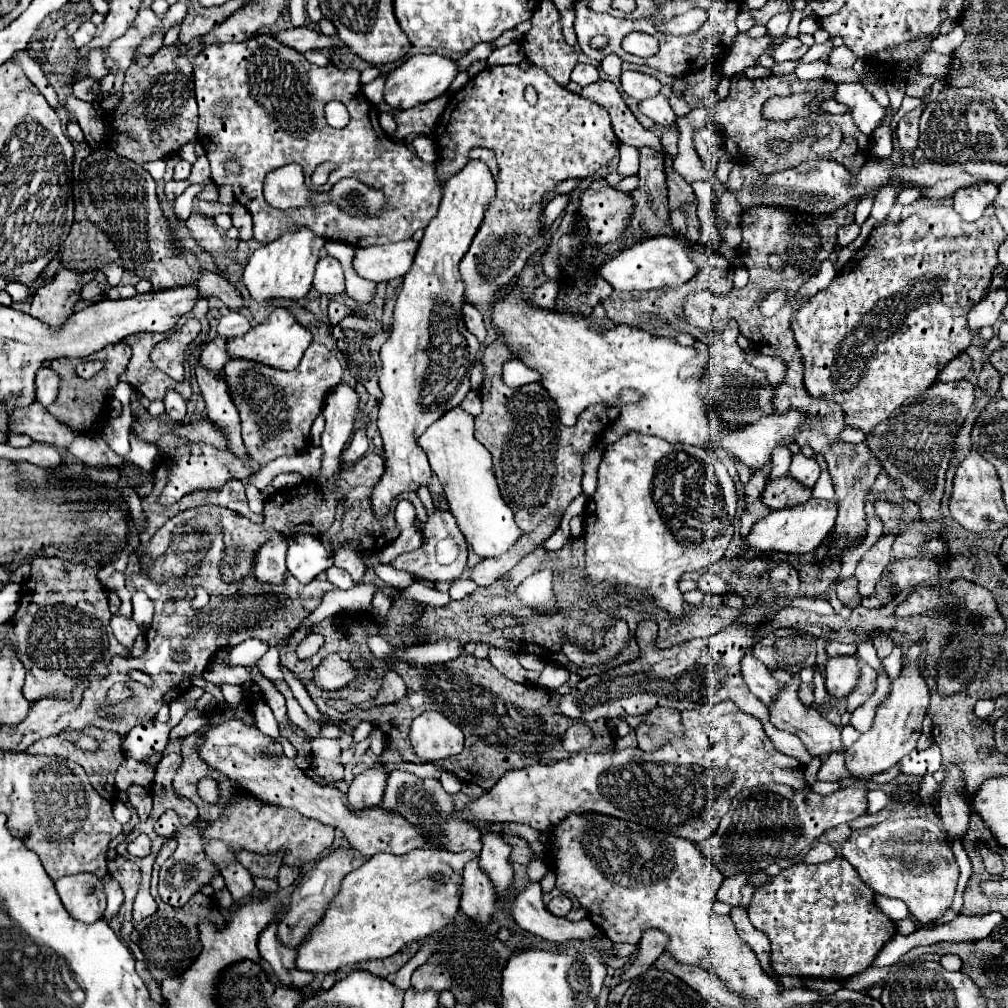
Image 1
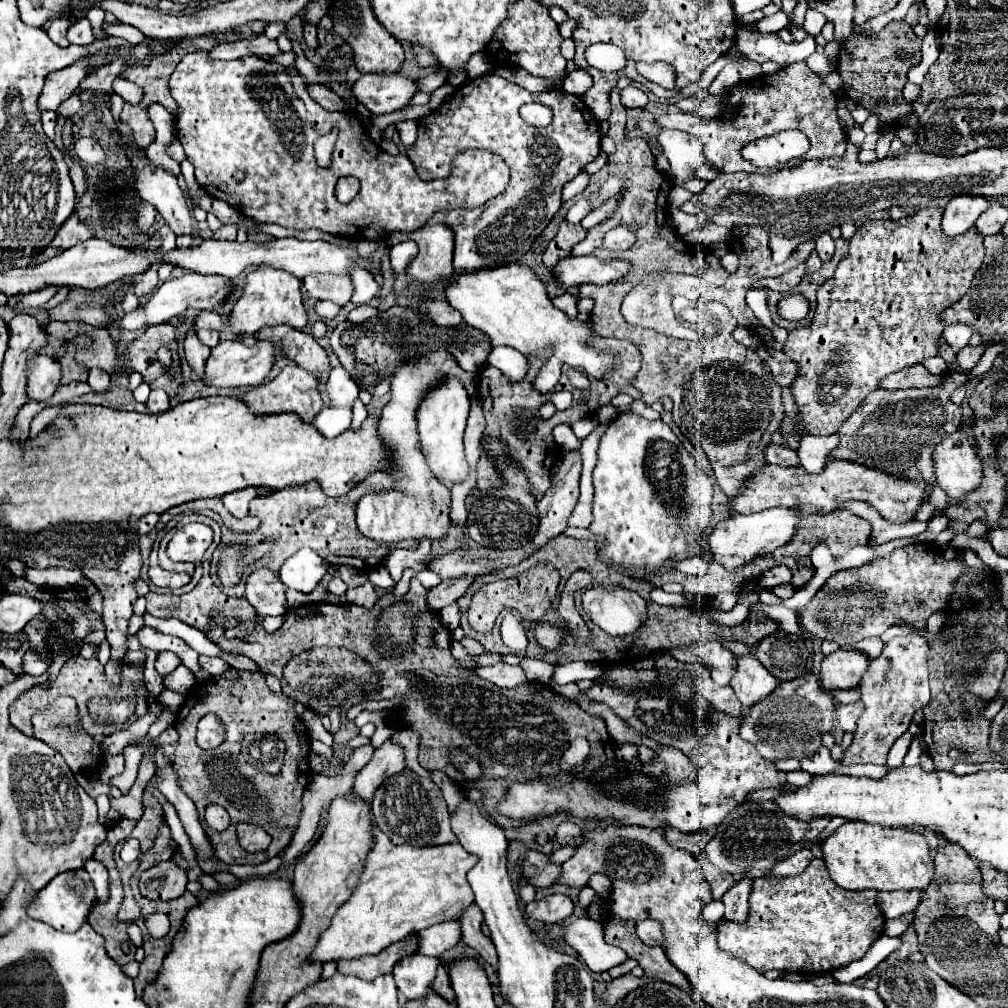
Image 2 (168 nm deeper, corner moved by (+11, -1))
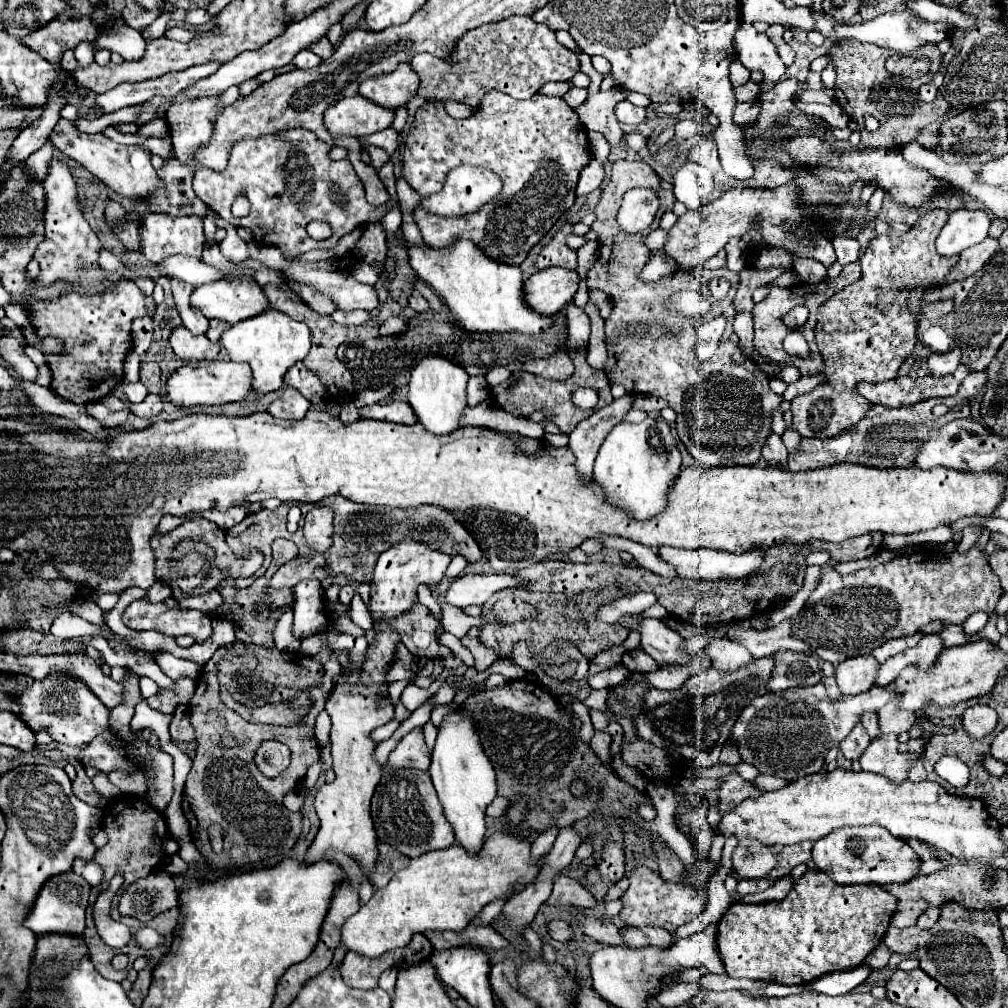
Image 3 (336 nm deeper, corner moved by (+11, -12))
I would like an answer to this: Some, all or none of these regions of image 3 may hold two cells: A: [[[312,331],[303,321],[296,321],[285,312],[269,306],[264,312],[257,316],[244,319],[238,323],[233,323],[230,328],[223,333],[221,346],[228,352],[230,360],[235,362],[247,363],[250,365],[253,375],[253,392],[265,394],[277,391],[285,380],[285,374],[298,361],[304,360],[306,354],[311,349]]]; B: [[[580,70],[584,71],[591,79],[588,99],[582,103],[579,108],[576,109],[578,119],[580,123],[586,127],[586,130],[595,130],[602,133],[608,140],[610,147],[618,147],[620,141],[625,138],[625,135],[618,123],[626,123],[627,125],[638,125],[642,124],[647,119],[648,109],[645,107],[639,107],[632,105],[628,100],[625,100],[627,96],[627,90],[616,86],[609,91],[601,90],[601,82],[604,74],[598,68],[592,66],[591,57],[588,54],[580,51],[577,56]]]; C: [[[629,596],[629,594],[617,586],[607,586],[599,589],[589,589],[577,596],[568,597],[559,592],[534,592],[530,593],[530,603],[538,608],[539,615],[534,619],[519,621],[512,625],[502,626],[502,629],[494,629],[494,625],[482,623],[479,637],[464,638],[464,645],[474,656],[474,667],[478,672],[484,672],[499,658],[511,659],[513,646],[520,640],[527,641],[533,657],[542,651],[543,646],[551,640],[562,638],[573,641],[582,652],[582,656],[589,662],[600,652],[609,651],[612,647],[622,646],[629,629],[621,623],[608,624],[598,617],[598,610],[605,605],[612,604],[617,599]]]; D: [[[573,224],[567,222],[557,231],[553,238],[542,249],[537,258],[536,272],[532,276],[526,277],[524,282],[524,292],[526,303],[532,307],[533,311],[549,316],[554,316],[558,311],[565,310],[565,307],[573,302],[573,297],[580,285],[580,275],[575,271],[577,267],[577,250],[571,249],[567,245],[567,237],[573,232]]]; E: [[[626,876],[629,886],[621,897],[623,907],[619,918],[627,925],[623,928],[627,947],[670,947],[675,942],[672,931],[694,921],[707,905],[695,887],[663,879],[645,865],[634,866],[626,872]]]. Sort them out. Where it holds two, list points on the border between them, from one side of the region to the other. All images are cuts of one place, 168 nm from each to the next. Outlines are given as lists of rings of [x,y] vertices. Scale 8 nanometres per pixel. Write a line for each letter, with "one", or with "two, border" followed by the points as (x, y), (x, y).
A: one
B: two, border (624, 100), (620, 100), (614, 108), (615, 117), (619, 122)
C: two, border (478, 637), (486, 647), (491, 648), (499, 657)
D: two, border (536, 270), (557, 265), (574, 270)
E: two, border (626, 926), (640, 927), (653, 925), (662, 926), (671, 931)

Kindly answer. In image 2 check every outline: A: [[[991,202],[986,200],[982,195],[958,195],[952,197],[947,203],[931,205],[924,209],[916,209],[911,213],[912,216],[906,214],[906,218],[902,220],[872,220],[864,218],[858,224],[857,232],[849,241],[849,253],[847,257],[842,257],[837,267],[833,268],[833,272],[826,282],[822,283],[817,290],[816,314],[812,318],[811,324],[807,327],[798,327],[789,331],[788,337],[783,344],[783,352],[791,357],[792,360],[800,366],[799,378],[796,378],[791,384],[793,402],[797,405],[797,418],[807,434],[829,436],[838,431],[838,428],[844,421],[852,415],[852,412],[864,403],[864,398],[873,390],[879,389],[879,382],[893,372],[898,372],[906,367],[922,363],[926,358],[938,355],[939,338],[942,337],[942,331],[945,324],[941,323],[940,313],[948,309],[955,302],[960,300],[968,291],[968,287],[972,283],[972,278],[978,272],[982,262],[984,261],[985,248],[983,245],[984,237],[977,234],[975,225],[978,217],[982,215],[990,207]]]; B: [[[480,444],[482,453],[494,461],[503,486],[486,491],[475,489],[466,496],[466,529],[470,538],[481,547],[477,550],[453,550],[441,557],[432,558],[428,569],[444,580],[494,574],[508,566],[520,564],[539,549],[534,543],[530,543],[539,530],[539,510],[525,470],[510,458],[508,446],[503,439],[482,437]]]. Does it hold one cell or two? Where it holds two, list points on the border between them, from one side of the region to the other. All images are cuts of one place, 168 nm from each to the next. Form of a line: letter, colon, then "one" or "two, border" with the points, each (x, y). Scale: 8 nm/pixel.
A: two, border (943, 206), (940, 228), (948, 236), (957, 236), (974, 227)
B: two, border (529, 542), (516, 548), (504, 550), (481, 547)

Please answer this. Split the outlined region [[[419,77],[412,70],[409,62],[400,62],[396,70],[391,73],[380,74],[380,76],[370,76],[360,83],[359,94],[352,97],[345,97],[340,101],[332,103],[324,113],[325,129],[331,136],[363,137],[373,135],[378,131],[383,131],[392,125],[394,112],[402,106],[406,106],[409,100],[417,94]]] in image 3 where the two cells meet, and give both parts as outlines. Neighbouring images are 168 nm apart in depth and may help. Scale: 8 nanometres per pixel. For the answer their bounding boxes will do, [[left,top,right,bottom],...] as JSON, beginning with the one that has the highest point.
[[358,62,419,110],[324,94,394,138]]

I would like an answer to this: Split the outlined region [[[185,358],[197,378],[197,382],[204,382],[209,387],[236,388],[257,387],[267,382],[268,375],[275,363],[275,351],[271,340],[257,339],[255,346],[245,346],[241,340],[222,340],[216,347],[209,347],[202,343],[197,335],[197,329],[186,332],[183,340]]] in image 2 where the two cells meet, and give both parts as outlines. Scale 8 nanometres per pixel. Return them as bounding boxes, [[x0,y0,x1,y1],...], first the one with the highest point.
[[183,327,211,382],[204,339,275,388]]

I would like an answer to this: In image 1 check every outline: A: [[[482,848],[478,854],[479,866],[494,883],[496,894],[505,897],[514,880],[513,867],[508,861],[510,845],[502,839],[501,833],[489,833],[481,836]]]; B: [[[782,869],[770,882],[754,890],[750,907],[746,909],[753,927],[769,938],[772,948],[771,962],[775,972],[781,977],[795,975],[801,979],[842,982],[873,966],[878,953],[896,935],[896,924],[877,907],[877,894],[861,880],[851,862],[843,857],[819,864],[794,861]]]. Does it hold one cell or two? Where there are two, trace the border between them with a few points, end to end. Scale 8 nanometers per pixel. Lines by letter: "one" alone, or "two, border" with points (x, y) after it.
A: one
B: one

